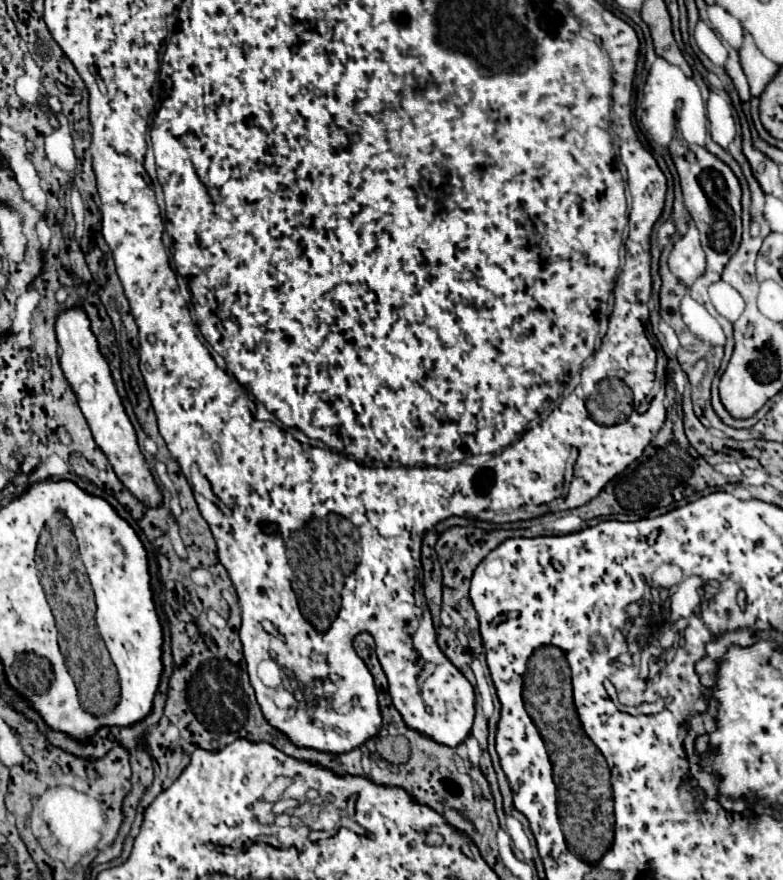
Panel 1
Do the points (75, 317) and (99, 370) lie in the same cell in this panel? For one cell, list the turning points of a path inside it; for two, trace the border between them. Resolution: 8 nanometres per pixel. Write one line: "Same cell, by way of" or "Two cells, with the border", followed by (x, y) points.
Same cell, by way of (84, 356)

